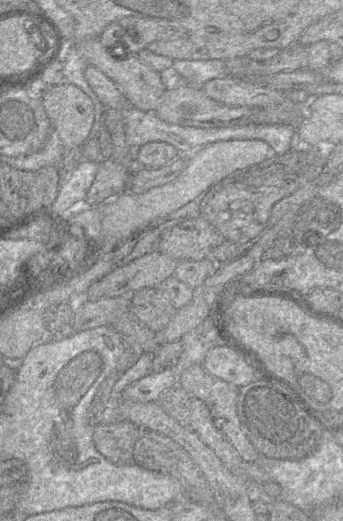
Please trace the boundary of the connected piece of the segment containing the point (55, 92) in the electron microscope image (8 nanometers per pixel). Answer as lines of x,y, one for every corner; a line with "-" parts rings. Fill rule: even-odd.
70,83
52,86
41,101
52,129
64,146
64,157
61,162
58,165
48,165
58,167
62,186
69,180
73,170
81,161
80,148
90,138
95,121
95,109
91,99
80,88

